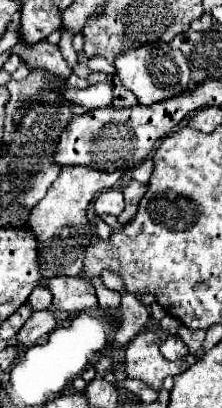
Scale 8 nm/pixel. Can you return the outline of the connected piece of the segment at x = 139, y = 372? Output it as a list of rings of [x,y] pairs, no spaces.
[[[143,330],[125,348],[127,376],[145,382],[157,392],[163,388],[163,380],[167,376],[177,376],[197,362],[195,354],[187,354],[185,358],[179,360],[165,360],[163,354],[159,352],[161,342],[163,340],[159,332]]]

